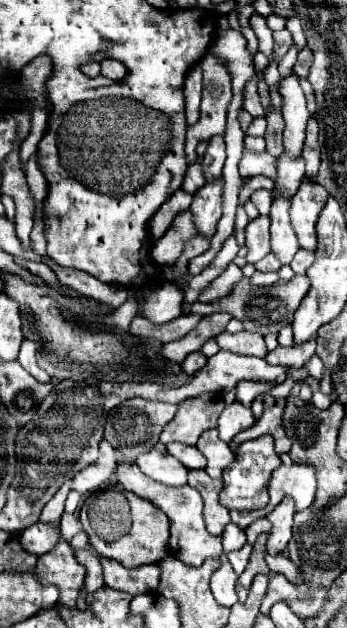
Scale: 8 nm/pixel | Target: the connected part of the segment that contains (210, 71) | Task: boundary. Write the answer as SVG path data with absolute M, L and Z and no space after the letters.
M208 53L200 61L202 73L204 73L204 89L202 89L202 107L200 107L200 119L196 125L188 127L186 133L186 155L188 163L194 163L196 159L196 145L202 139L214 137L214 133L222 135L226 129L226 107L232 99L230 89L230 73L226 67Z

